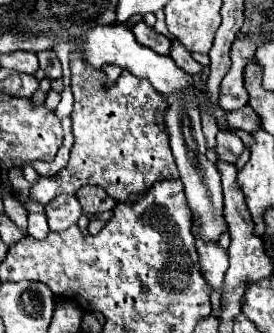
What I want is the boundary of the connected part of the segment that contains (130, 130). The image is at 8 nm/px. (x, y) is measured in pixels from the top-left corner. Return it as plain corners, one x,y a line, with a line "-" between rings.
82,56
70,60
71,90
74,106
70,115
74,146
68,166
56,176
40,176
30,186
30,200
46,206
60,194
76,194
84,184
104,188
118,202
132,202
144,196
154,182
178,178
178,168
172,158
168,134
164,128
164,98
150,88
148,80
122,72
118,82
104,88
106,74
90,68

